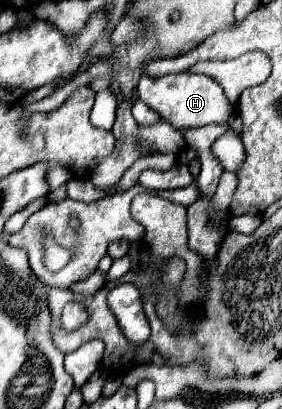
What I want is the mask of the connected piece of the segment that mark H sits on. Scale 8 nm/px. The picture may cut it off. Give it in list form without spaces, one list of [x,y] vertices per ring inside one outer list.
[[[193,72],[167,74],[161,78],[141,76],[137,86],[137,98],[143,100],[151,110],[155,110],[163,120],[167,120],[179,132],[205,126],[211,120],[227,122],[231,116],[231,104],[227,102],[223,88],[213,78],[207,78],[203,74],[193,74]]]

